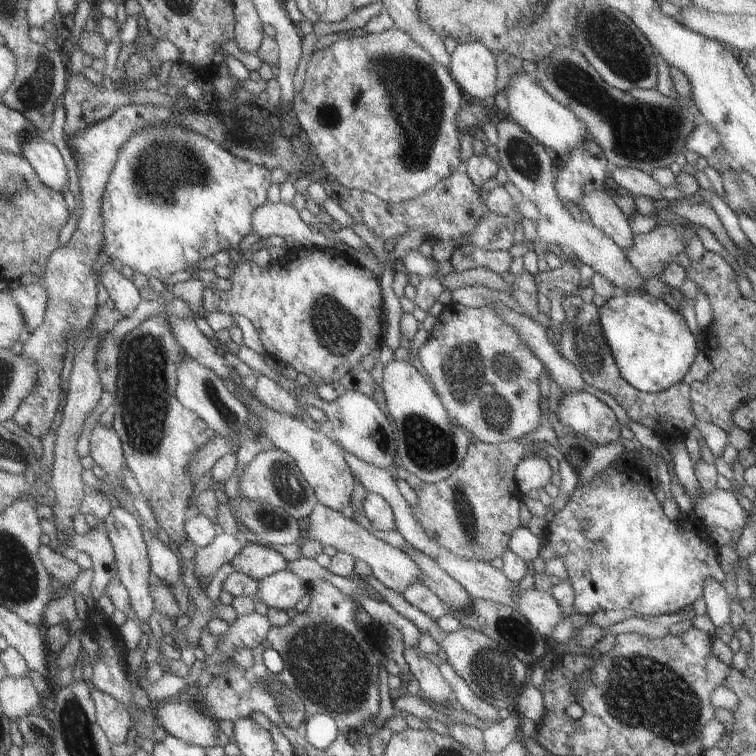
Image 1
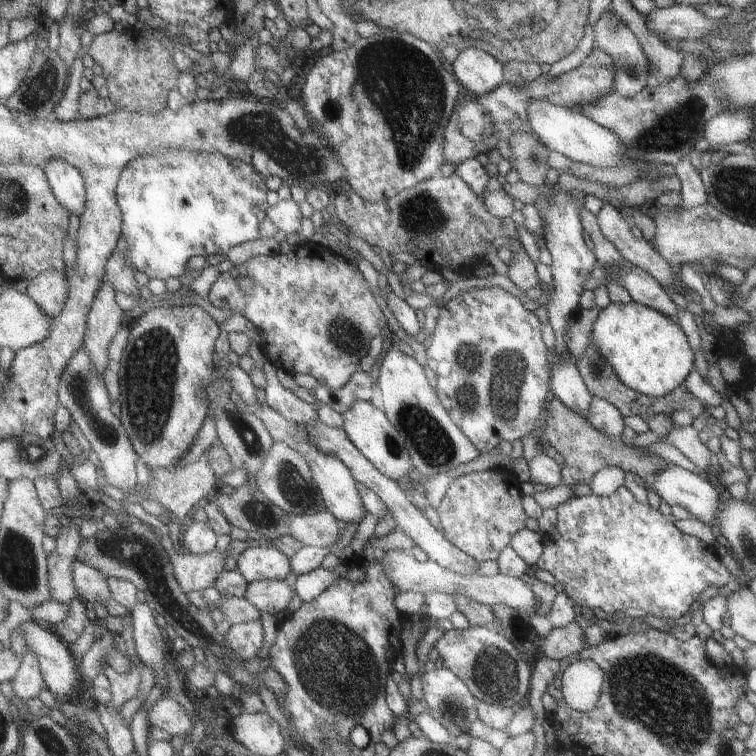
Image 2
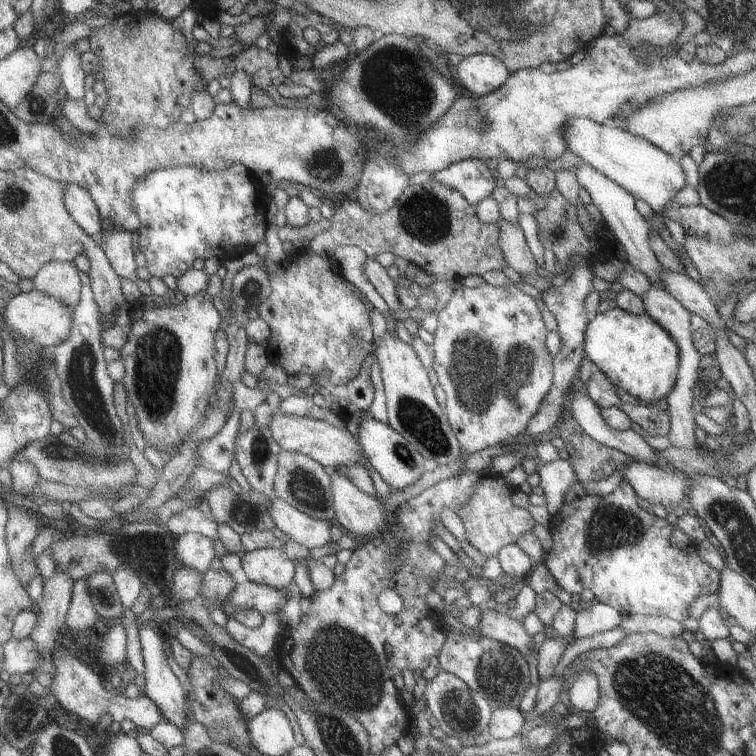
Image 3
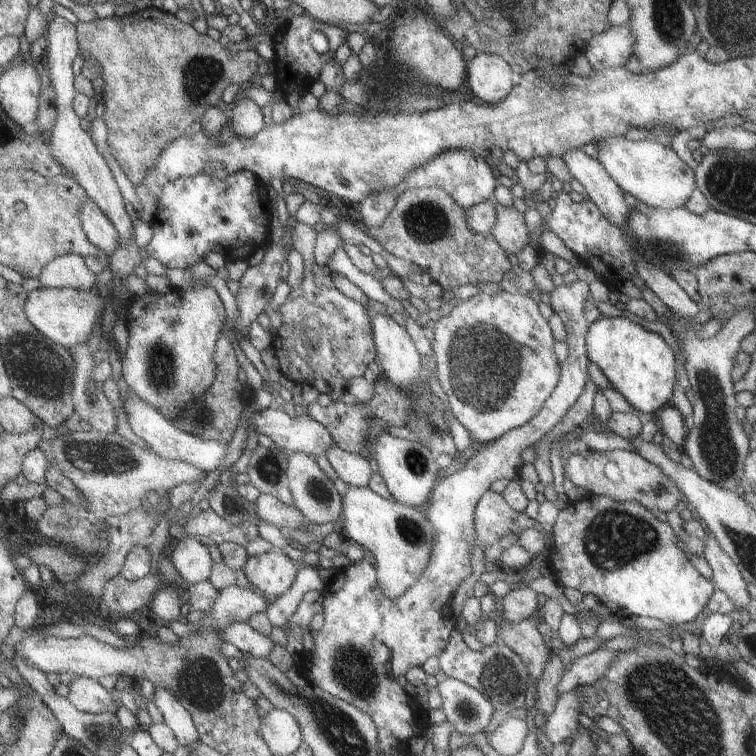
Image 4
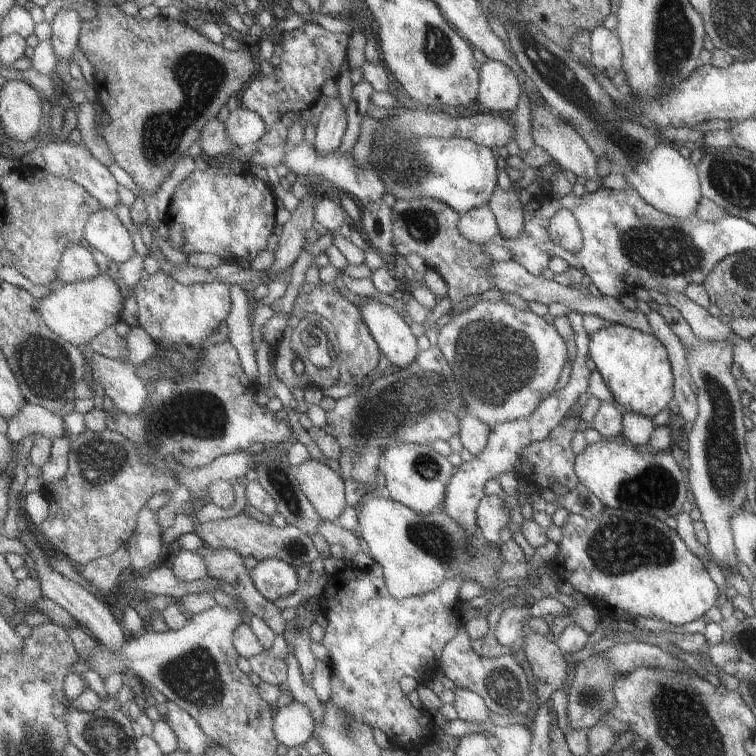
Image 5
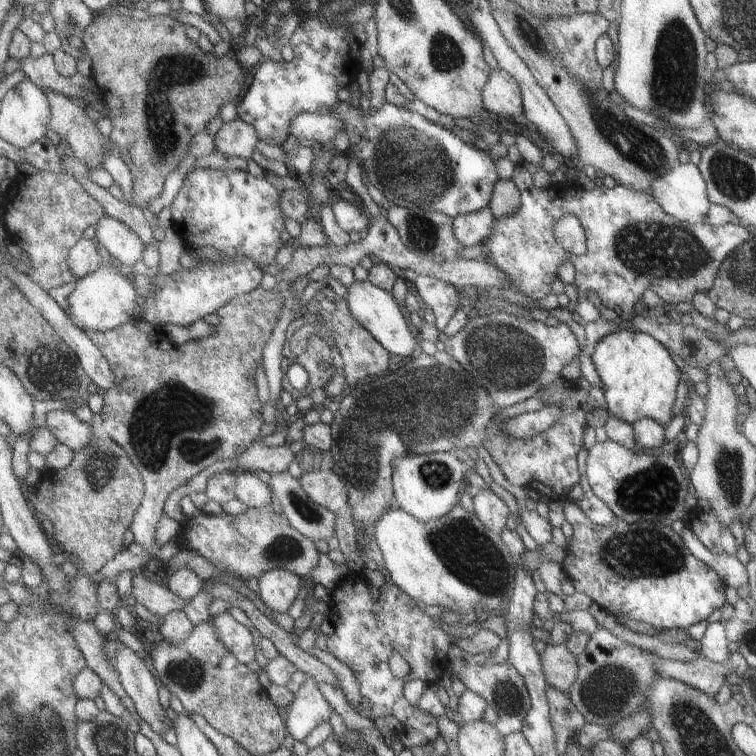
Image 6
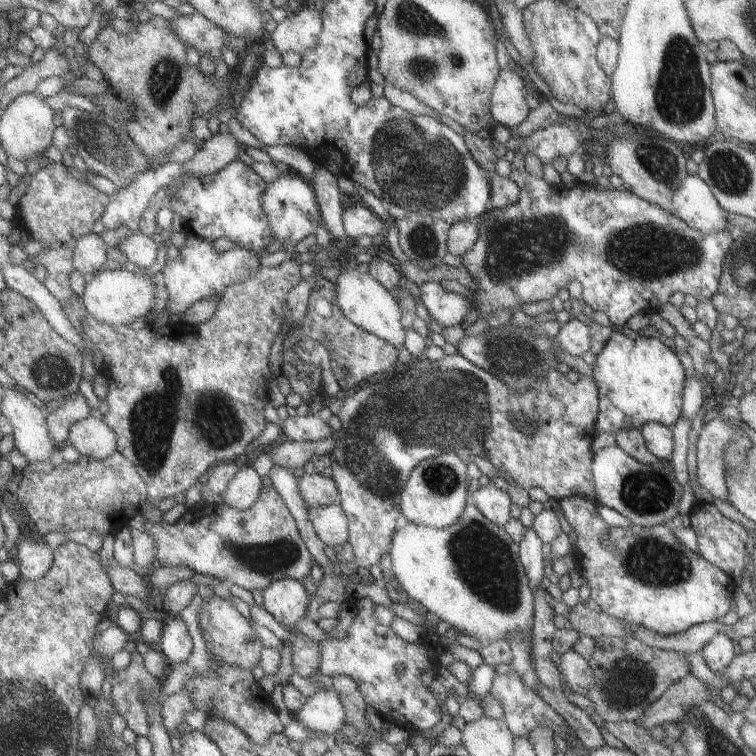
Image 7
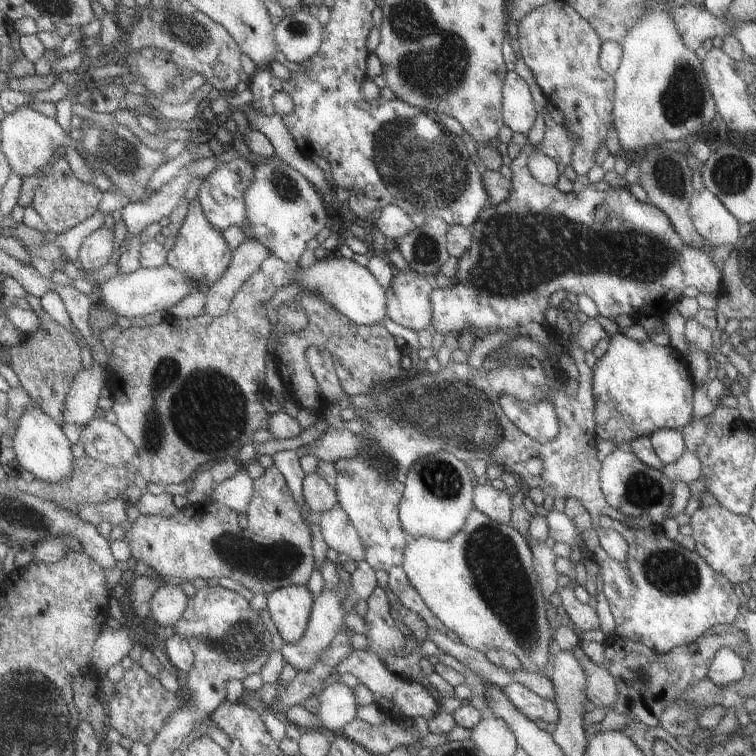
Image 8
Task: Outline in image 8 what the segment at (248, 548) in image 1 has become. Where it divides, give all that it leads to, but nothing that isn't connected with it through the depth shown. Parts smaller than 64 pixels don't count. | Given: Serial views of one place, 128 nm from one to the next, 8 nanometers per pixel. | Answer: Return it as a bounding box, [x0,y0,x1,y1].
[266,585,314,644]

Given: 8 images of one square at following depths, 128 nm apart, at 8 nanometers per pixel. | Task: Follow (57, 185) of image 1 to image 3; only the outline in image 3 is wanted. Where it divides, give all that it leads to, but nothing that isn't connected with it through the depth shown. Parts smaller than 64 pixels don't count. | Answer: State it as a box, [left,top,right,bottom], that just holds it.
[65,182,105,238]

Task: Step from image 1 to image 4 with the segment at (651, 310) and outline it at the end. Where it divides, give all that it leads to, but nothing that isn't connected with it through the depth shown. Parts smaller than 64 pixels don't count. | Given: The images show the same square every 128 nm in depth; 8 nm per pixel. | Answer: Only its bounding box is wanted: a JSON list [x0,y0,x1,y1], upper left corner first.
[584,316,676,415]

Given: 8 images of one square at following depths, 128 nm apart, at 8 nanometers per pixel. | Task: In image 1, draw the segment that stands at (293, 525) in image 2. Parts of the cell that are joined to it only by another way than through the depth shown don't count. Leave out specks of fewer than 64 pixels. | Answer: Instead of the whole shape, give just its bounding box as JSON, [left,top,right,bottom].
[307,503,420,593]

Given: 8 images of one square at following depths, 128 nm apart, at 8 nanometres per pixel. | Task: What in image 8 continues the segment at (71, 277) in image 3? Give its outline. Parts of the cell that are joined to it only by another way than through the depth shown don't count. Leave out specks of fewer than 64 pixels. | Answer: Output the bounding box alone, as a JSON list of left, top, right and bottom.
[78,224,117,271]

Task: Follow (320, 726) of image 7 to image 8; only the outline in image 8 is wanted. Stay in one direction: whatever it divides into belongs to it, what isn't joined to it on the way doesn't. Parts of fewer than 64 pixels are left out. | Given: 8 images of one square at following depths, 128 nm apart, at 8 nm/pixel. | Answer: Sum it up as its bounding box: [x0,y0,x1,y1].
[315,682,359,734]

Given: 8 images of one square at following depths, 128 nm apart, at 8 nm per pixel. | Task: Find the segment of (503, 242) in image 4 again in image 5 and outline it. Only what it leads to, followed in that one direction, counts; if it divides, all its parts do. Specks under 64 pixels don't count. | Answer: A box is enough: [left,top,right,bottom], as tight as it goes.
[485,186,523,240]

